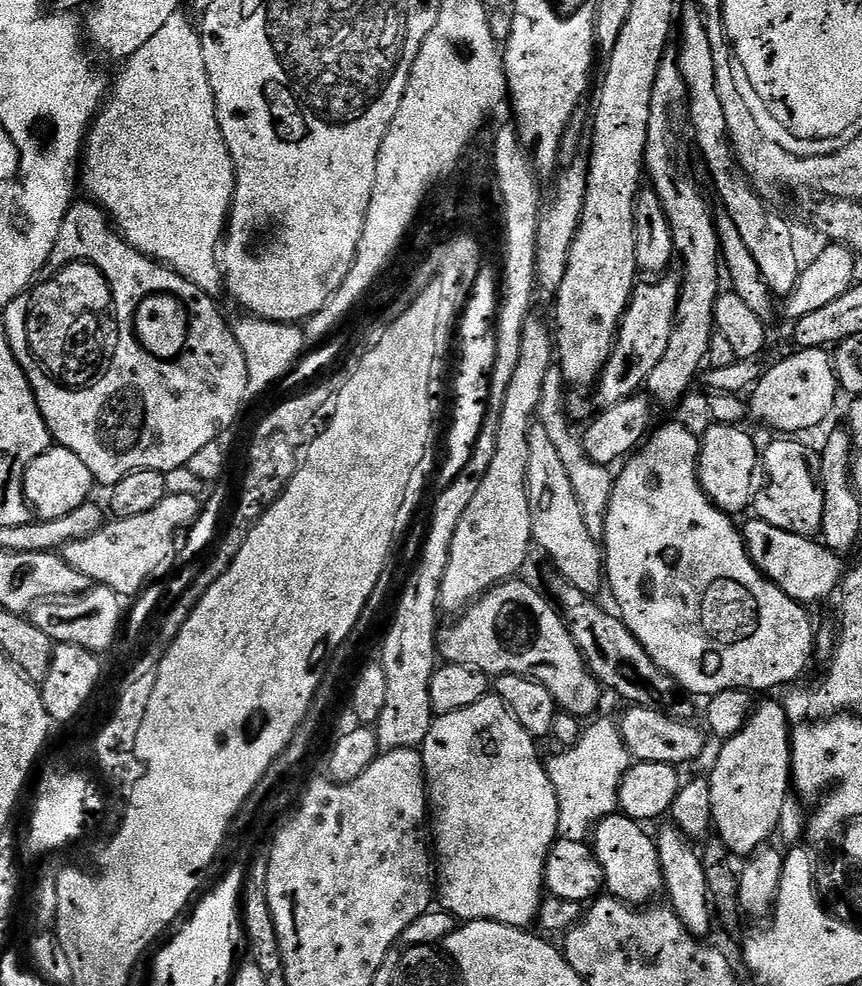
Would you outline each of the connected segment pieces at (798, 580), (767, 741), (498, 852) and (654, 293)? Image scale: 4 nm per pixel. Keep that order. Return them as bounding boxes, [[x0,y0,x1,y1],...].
[[743,518,846,606],[707,700,792,858],[422,694,558,929],[594,275,681,409]]

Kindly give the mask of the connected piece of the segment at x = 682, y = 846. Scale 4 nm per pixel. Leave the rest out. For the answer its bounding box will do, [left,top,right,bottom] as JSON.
[654,824,714,938]

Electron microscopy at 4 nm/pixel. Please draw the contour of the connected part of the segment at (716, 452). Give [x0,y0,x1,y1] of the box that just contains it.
[700,422,762,514]

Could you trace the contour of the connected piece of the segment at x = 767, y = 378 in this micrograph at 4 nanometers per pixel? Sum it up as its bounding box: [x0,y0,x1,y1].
[750,348,836,434]

